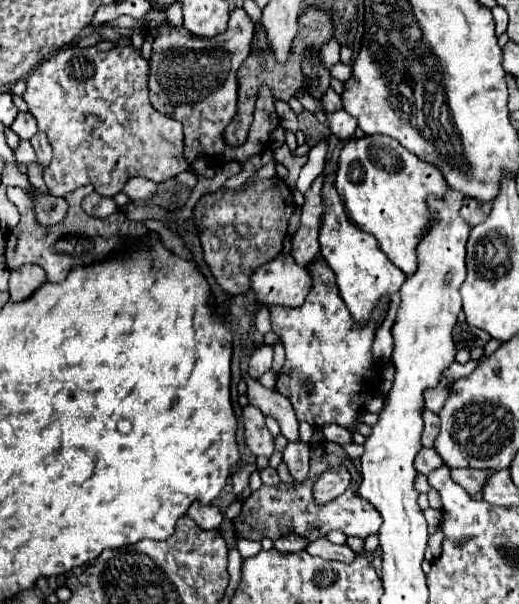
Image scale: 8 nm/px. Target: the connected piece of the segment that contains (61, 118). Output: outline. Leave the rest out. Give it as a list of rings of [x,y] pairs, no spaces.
[[[132,45],[100,51],[98,47],[68,47],[46,59],[28,75],[26,93],[22,95],[30,113],[38,121],[54,149],[54,157],[44,171],[44,181],[50,193],[64,197],[74,189],[92,183],[96,193],[114,197],[130,177],[146,177],[154,183],[176,177],[188,169],[182,155],[184,135],[182,125],[158,113],[148,101],[148,61]]]

